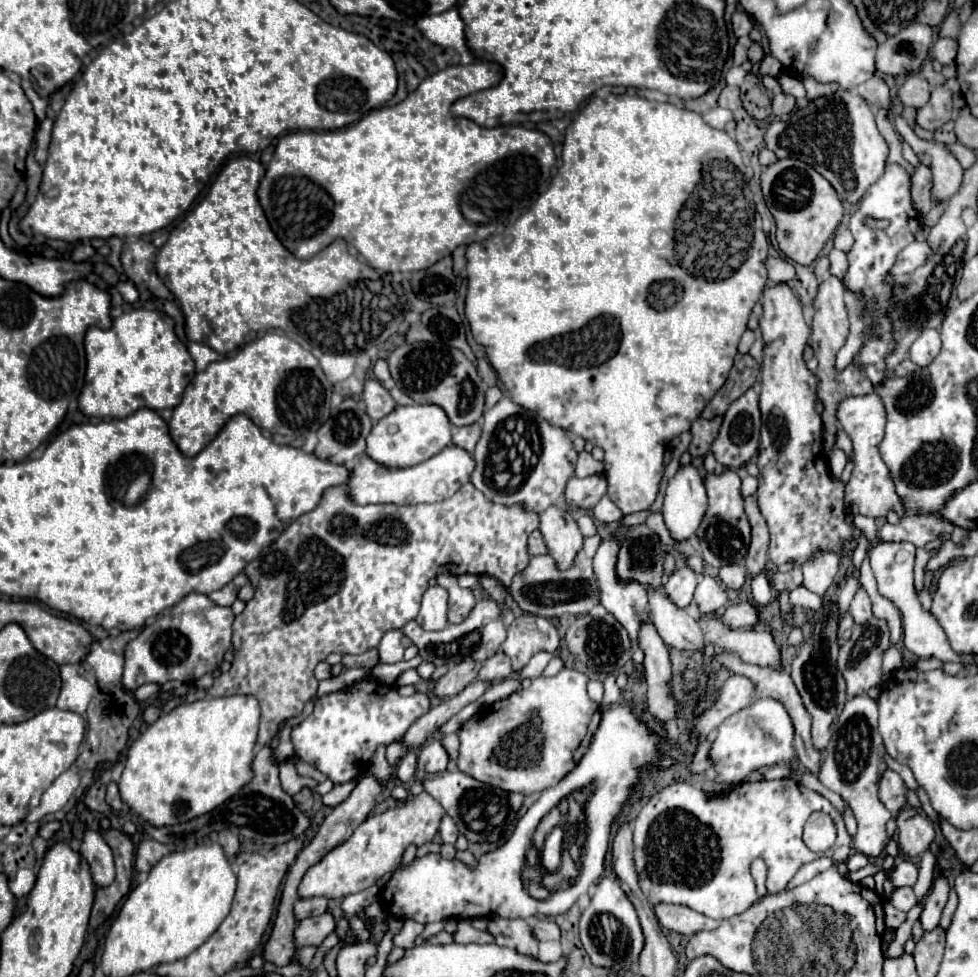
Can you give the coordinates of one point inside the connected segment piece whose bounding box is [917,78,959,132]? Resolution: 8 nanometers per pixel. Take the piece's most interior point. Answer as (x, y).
(939, 109)

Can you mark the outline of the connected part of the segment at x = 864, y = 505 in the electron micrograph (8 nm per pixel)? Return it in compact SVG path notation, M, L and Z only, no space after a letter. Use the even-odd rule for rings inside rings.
M873 392L867 396L853 396L839 404L837 418L841 428L851 436L853 440L853 452L855 452L855 468L847 482L845 490L845 504L847 510L857 516L871 516L871 518L885 518L889 510L897 512L899 516L905 516L907 508L899 494L895 492L895 484L891 480L891 472L885 466L883 458L879 456L879 444L885 436L885 408L881 398Z

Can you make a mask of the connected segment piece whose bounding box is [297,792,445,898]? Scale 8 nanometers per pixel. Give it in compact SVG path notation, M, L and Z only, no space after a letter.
M421 792L415 798L405 800L403 806L385 810L383 814L369 816L353 834L349 840L327 852L317 864L313 864L301 884L299 884L299 898L313 898L313 896L325 896L325 898L343 898L347 894L361 892L377 882L377 878L389 874L397 864L401 862L401 856L409 844L425 844L435 838L439 832L439 822L445 816L443 806L429 796L427 792Z

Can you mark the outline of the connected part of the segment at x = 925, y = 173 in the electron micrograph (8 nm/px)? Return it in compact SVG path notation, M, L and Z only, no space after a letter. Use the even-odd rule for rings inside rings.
M919 166L911 178L911 200L915 204L915 210L925 216L931 206L933 206L933 200L931 200L931 170L927 166Z

